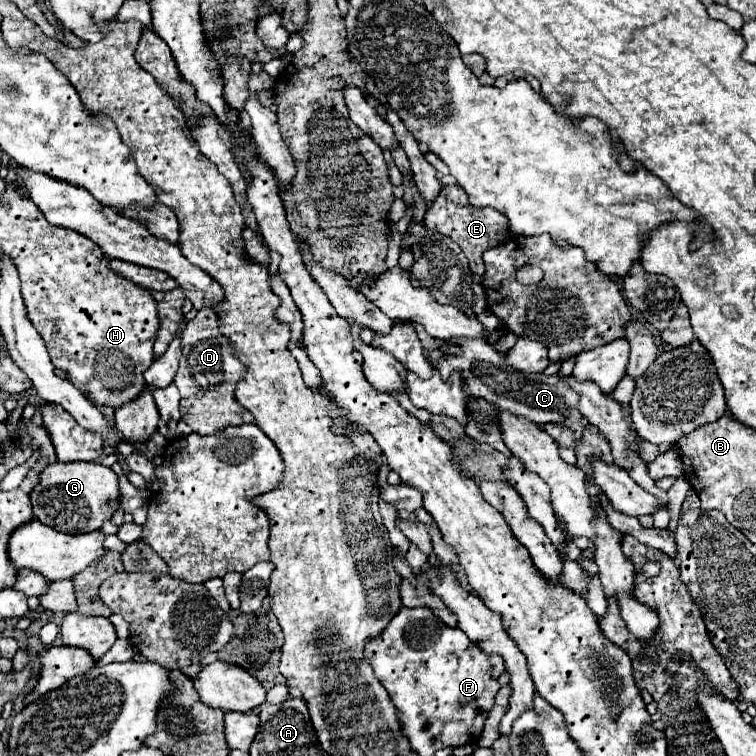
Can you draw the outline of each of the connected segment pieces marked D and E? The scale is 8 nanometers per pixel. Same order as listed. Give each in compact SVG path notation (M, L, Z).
M201 309L181 331L183 357L173 383L181 391L181 419L199 435L215 435L229 425L255 421L255 417L235 399L235 387L245 377L247 369L239 357L235 357L235 347L219 333L217 323L215 311Z
M453 185L453 187L443 187L441 189L441 195L435 199L435 203L427 210L427 221L425 225L429 229L435 229L439 233L445 233L447 229L447 235L455 239L455 243L459 243L459 247L463 249L463 253L467 255L469 259L469 269L477 275L483 275L485 273L485 263L481 259L481 255L503 243L503 229L509 229L507 225L507 217L503 217L499 211L487 207L487 209L475 209L471 207L471 203L467 201L467 193L459 187L459 185Z

